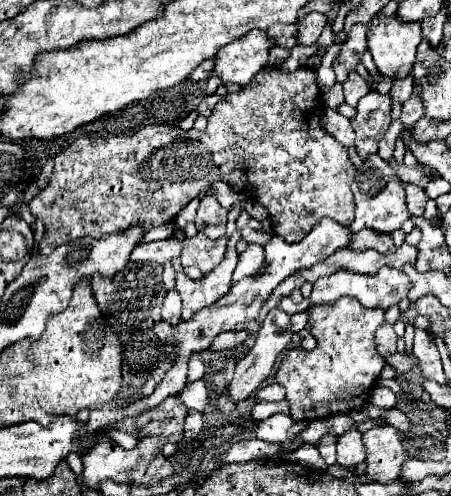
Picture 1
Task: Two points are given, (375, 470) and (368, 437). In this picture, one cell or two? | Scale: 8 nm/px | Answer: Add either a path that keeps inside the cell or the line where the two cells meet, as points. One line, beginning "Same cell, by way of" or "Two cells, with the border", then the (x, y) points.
Same cell, by way of (387, 462)

